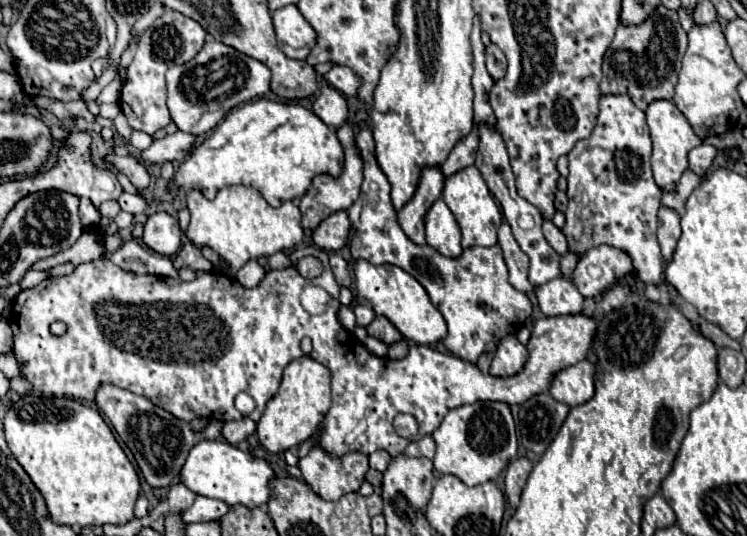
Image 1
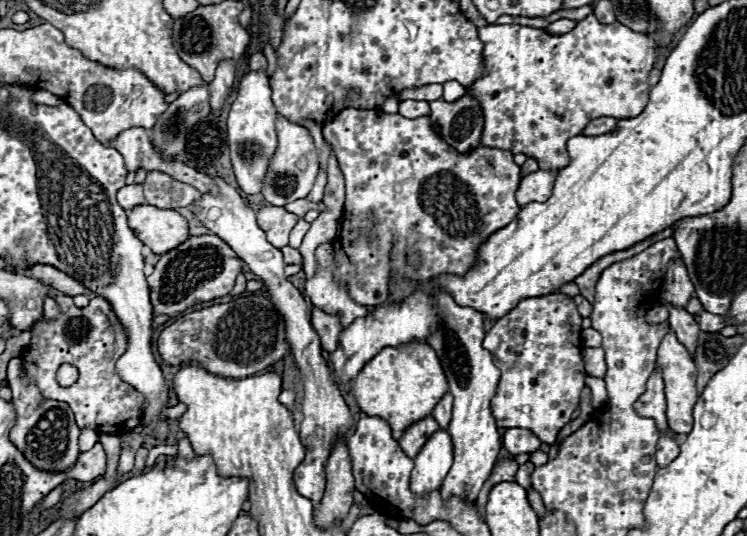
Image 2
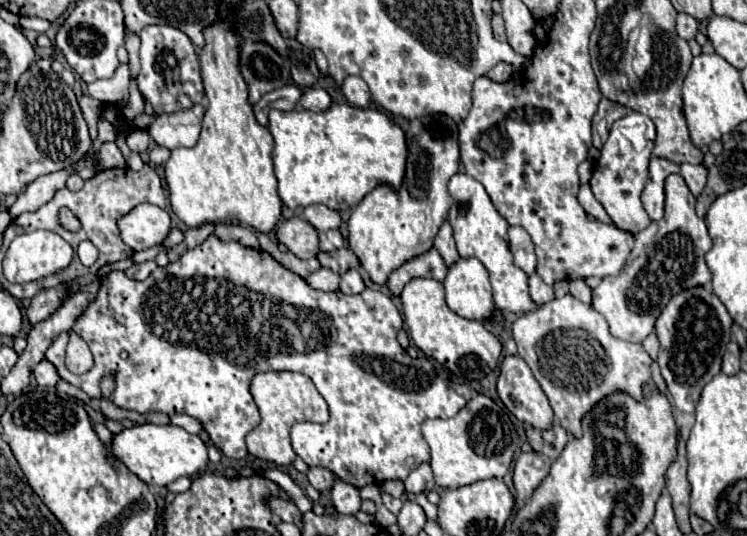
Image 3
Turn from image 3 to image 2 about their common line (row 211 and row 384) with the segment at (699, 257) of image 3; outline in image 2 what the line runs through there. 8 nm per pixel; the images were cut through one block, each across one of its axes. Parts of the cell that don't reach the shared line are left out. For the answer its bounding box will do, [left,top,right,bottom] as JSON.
[656,330,698,434]

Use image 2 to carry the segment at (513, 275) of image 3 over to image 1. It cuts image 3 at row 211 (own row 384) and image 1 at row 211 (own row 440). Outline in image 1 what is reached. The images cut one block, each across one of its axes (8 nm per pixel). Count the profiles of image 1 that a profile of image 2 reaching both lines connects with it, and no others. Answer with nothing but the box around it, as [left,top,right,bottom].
[442,166,502,248]

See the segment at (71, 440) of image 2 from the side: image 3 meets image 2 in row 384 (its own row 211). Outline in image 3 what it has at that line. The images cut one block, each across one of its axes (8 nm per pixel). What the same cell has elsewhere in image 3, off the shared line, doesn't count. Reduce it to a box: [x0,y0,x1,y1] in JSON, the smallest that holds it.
[10,164,76,218]

